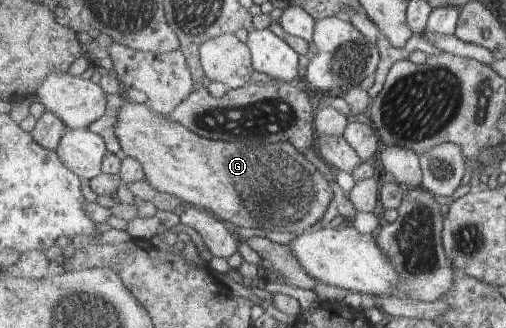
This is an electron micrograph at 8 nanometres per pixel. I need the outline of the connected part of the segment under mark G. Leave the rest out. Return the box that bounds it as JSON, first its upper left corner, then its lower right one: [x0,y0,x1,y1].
[114,99,334,235]

